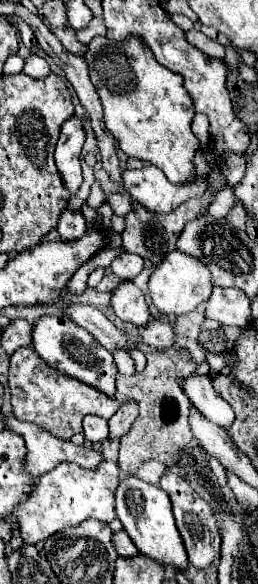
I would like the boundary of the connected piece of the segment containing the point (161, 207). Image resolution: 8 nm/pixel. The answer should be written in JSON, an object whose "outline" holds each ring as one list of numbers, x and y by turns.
{"outline":[[146,165,138,171,128,169,124,171,122,177,124,177,124,185,128,193,154,213,170,213,180,203,192,197,202,197,206,191,206,181,198,185,190,185,190,187,174,185,154,165]]}

